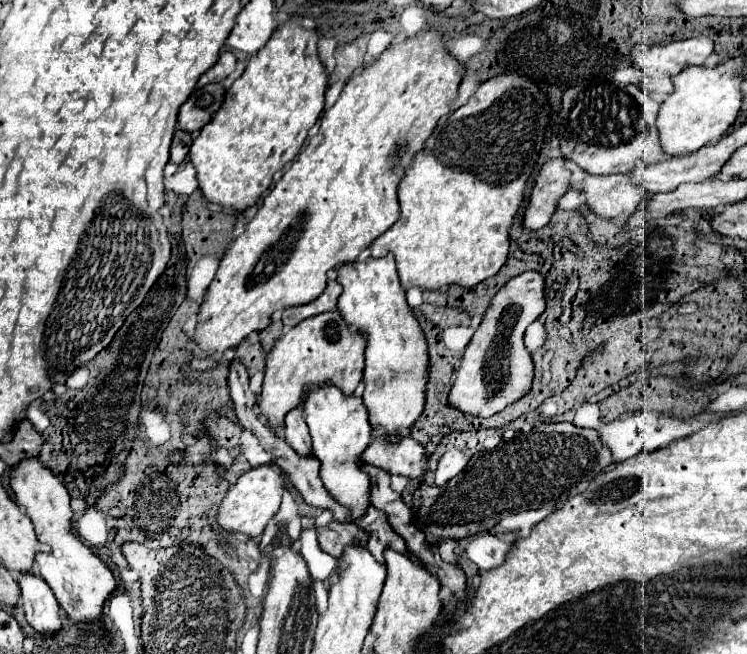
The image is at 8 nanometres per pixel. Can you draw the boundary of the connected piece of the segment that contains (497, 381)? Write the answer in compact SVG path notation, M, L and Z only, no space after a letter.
M527 271L505 283L491 299L457 369L457 379L449 393L449 405L453 409L463 415L487 419L531 391L533 359L523 345L523 333L527 325L531 325L545 311L543 285L545 279L541 273Z

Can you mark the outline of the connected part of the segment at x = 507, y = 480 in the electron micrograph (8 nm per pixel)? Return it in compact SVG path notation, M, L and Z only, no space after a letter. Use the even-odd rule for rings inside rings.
M541 423L535 425L529 433L519 433L509 441L501 441L497 449L481 453L471 465L453 477L447 487L429 487L421 485L415 491L415 525L427 535L429 543L451 539L463 539L467 535L475 535L481 531L489 531L495 523L507 513L519 513L527 509L539 509L547 503L559 499L559 495L569 493L577 485L583 485L597 475L611 469L615 463L611 459L611 451L599 443L599 433L595 429L579 429L573 423Z

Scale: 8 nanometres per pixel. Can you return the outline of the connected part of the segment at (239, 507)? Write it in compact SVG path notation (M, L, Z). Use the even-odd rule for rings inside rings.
M261 465L257 469L251 469L251 471L243 473L239 477L239 481L223 497L219 511L217 511L217 523L227 533L245 535L245 537L259 537L263 533L265 525L279 511L281 495L283 495L281 473L277 473L271 465Z

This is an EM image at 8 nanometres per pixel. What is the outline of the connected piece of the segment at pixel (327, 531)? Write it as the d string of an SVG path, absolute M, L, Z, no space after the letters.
M331 521L327 527L315 527L317 531L317 541L319 541L319 549L329 553L331 557L339 559L339 555L343 553L343 547L361 541L367 543L369 535L359 529L355 523L341 523L341 521Z

